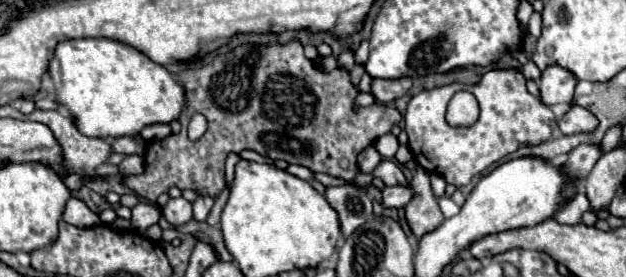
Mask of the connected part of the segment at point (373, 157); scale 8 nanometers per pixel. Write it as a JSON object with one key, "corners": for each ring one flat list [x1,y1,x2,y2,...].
{"corners":[[371,145,369,149,363,149,357,157,357,167,361,169,361,173,373,173,373,169,377,167,377,163,381,161,381,155,377,153,377,149]]}

